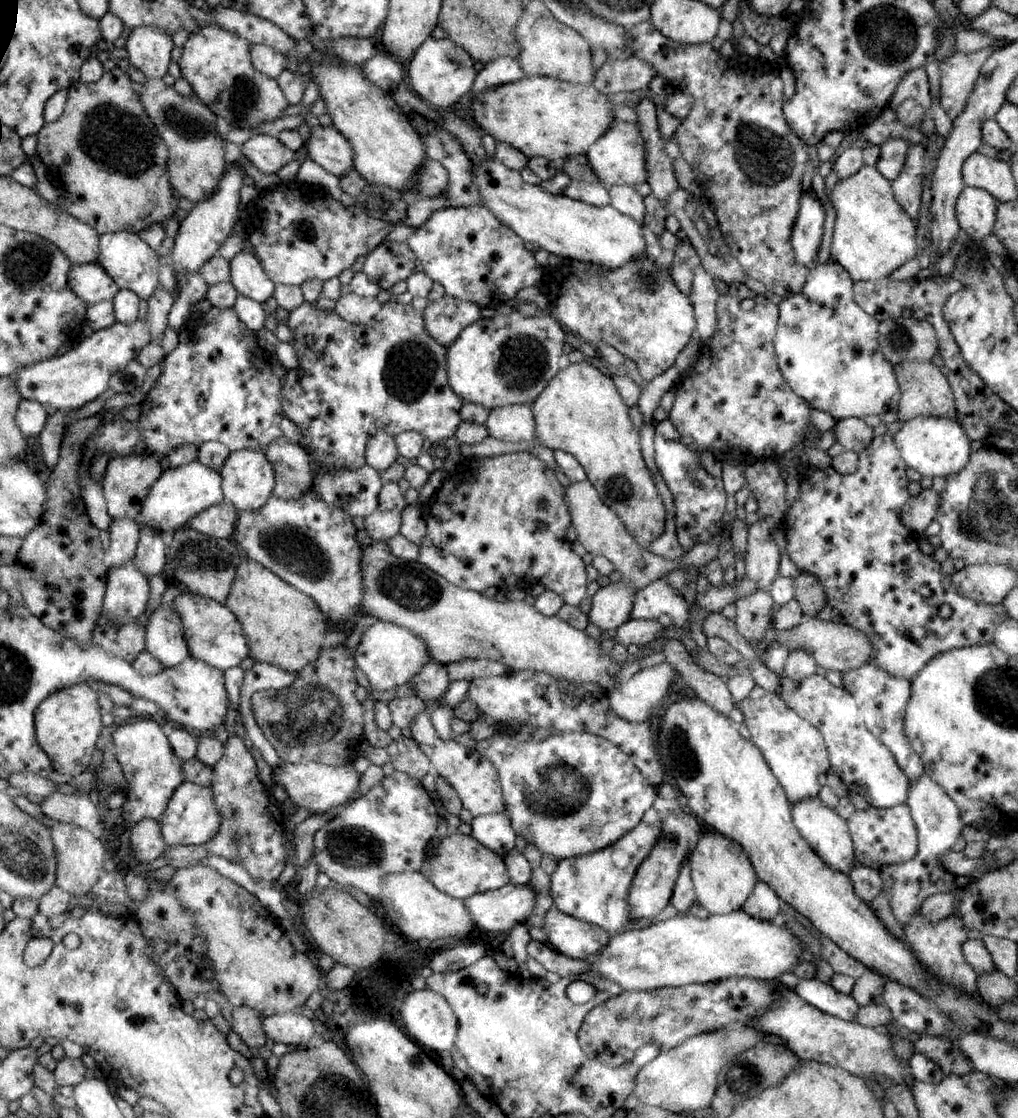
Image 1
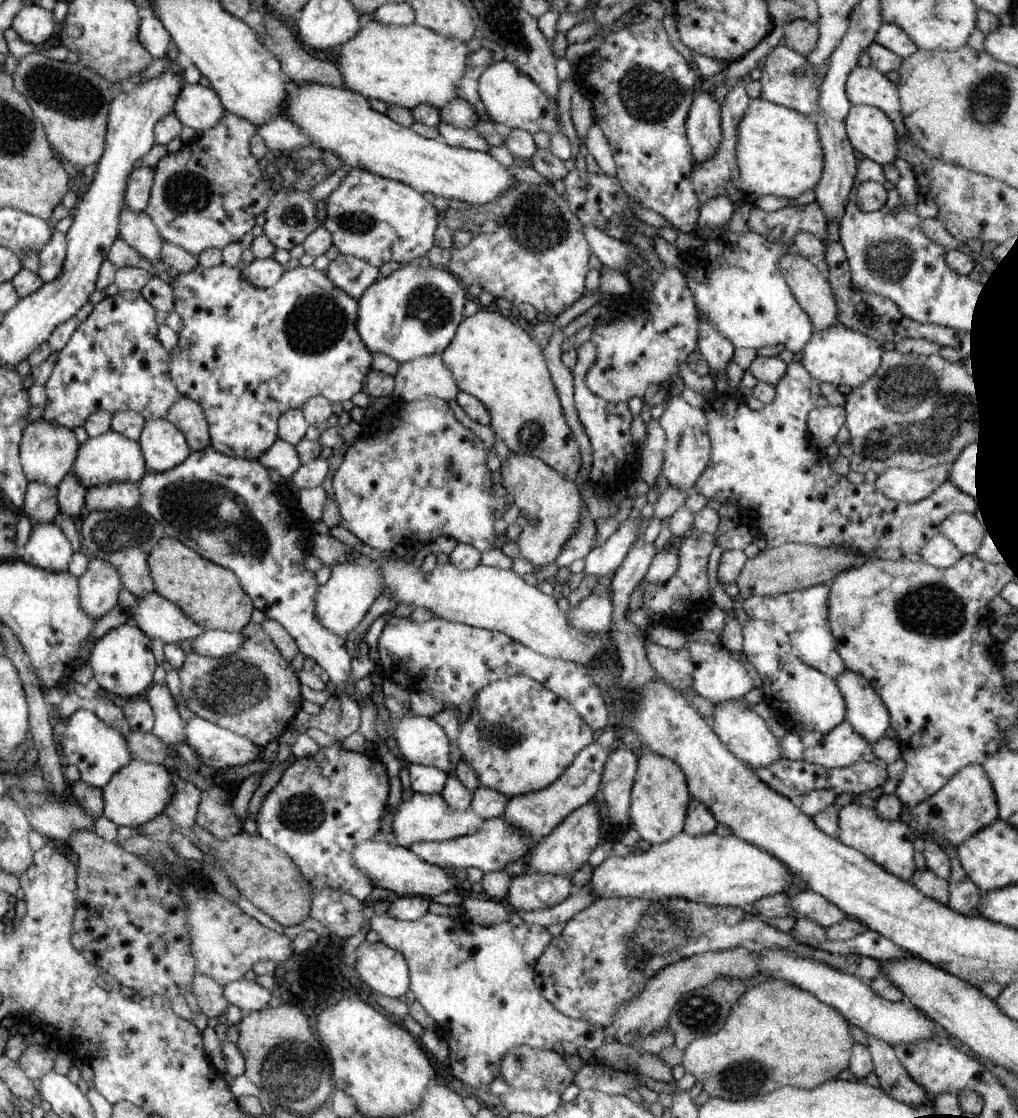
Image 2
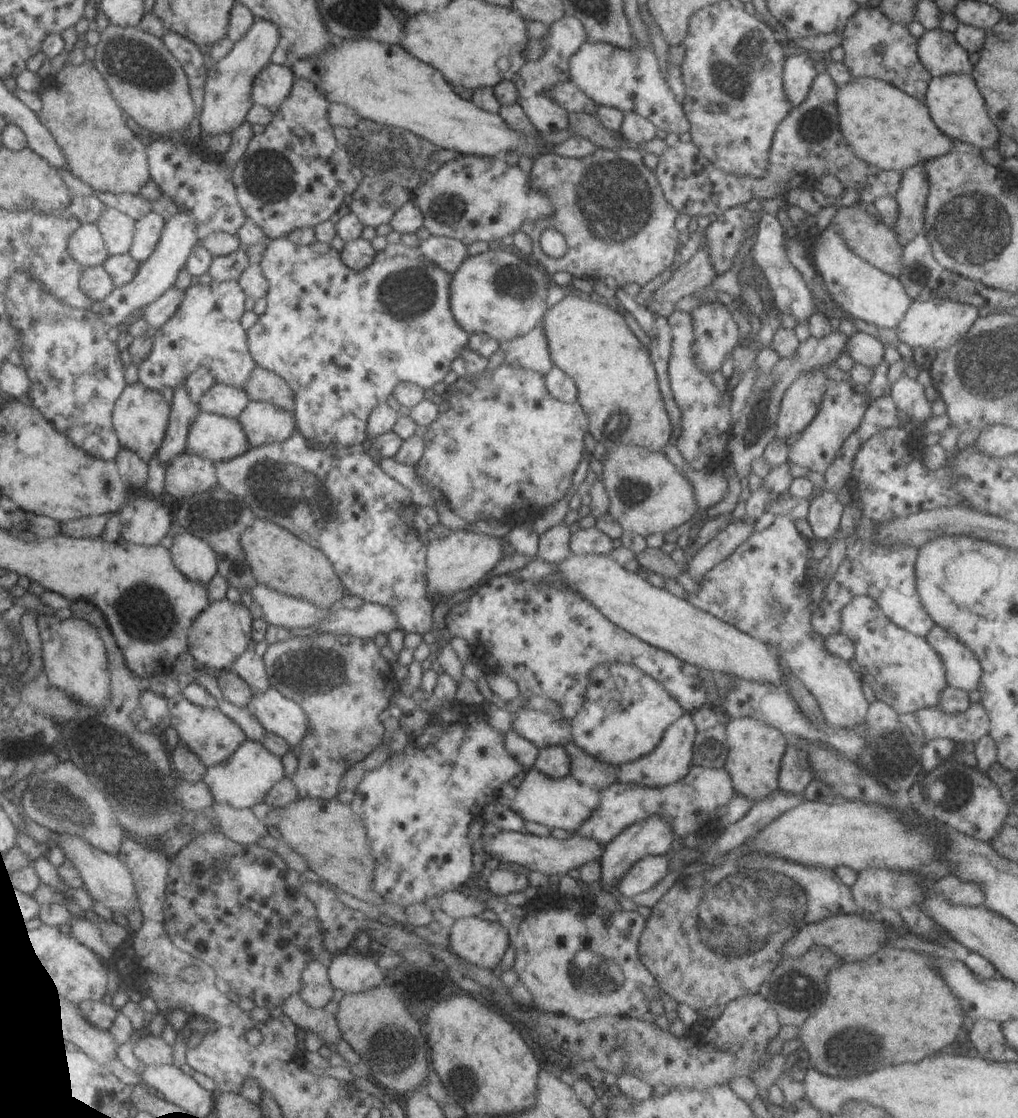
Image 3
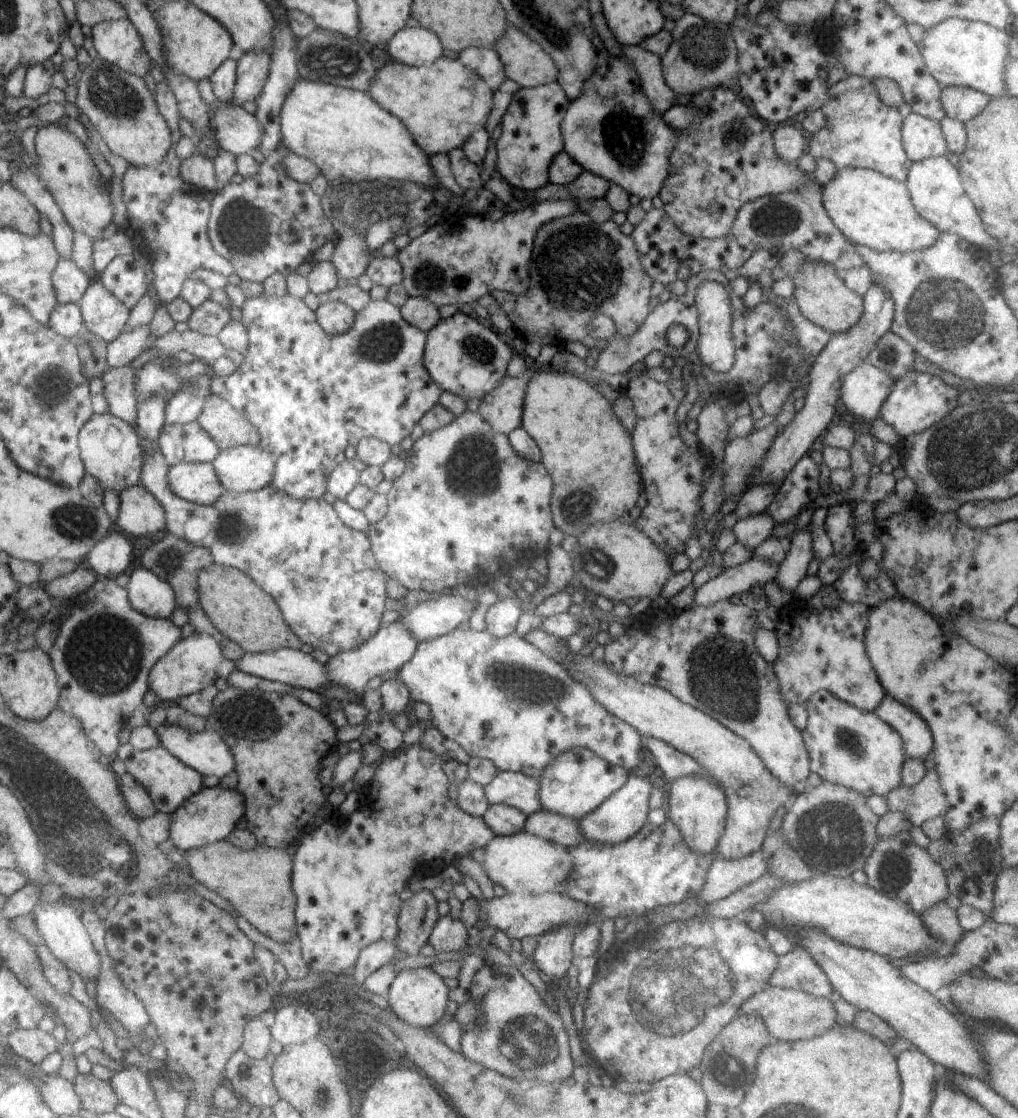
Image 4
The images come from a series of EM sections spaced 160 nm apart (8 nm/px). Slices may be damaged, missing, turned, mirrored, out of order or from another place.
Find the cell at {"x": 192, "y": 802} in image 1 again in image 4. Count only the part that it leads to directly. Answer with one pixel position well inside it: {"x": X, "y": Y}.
{"x": 210, "y": 817}

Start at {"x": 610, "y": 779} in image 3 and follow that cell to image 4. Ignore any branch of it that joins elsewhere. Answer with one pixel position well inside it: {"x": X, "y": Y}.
{"x": 564, "y": 831}

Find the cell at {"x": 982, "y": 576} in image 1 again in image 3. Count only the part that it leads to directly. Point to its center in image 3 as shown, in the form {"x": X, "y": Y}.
{"x": 1000, "y": 442}

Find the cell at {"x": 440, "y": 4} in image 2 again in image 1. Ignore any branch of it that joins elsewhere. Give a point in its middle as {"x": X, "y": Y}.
{"x": 549, "y": 50}

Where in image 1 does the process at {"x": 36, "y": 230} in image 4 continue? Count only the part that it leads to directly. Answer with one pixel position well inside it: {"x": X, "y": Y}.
{"x": 21, "y": 208}

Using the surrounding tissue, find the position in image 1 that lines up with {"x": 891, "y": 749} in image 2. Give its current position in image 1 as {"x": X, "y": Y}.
{"x": 955, "y": 833}

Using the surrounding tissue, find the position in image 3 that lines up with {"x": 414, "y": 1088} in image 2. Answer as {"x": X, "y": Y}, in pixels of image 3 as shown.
{"x": 514, "y": 1067}

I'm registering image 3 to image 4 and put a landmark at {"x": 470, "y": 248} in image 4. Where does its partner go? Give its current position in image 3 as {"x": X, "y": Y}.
{"x": 494, "y": 187}

